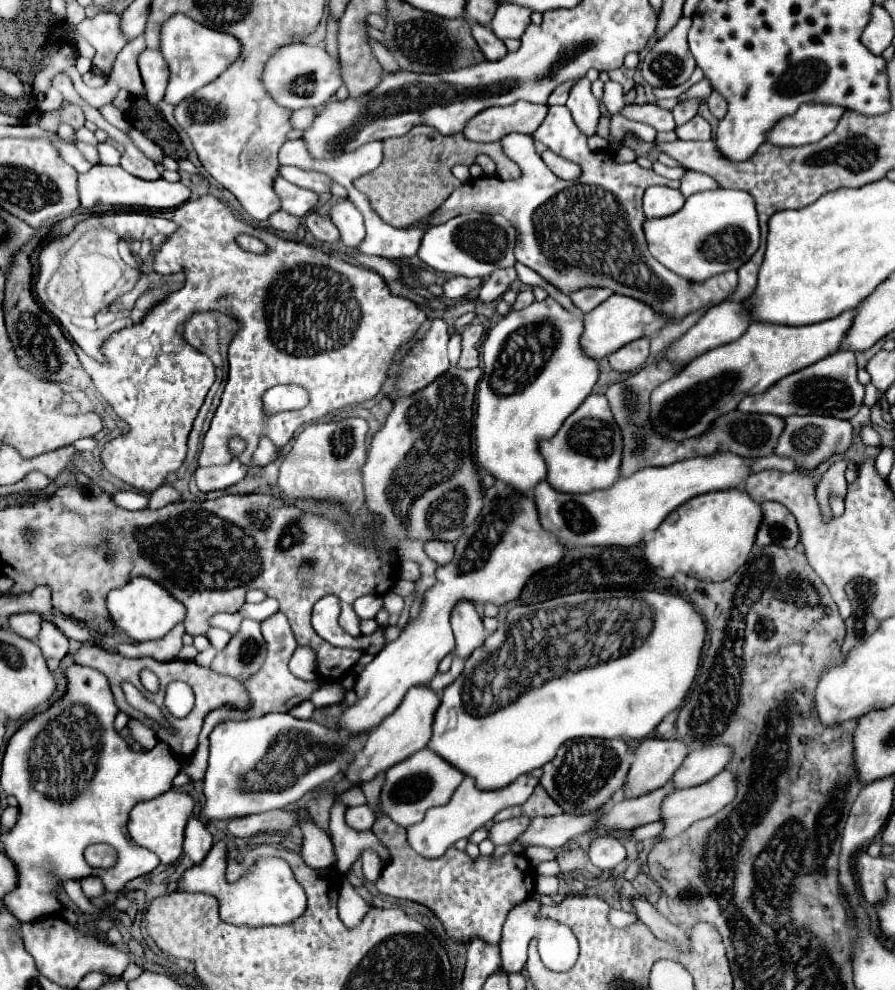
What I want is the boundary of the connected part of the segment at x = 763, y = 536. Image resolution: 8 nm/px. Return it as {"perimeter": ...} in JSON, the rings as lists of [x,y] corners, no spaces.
{"perimeter":[[[766,501],[762,503],[762,521],[756,533],[758,547],[780,545],[780,547],[796,547],[798,545],[798,525],[796,519],[784,505]]]}

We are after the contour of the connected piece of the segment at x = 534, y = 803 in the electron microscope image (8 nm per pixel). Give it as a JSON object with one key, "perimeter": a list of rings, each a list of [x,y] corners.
{"perimeter":[[[538,785],[534,789],[534,793],[530,795],[530,799],[524,805],[518,807],[508,807],[504,811],[500,811],[494,821],[504,821],[504,819],[512,819],[512,817],[520,817],[520,815],[528,815],[528,817],[546,817],[546,815],[558,815],[564,813],[560,809],[560,805],[556,805],[556,801],[552,801],[552,797],[548,797],[548,793],[542,789],[542,785]]]}

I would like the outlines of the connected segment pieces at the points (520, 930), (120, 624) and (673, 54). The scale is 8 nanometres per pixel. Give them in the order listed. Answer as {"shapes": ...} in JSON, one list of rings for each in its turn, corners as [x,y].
{"shapes":[[[[532,893],[526,901],[522,901],[520,905],[516,905],[510,913],[508,919],[504,923],[502,929],[502,941],[500,941],[500,949],[502,949],[502,969],[506,973],[518,973],[522,971],[524,963],[526,963],[526,947],[528,941],[536,938],[538,940],[539,955],[543,964],[552,971],[564,972],[568,971],[578,957],[578,941],[574,937],[574,933],[556,921],[550,921],[546,917],[540,915],[540,893]]],[[[134,577],[122,589],[114,589],[106,597],[106,607],[116,629],[124,631],[132,641],[150,641],[164,637],[176,623],[184,621],[186,609],[164,587],[148,577]]],[[[692,17],[680,21],[654,43],[642,61],[642,77],[652,87],[674,87],[692,75],[696,61],[688,49],[688,29]]]]}

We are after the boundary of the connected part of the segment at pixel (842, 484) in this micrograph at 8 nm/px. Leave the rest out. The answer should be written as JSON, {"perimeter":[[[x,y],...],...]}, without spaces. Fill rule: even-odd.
{"perimeter":[[[842,459],[838,463],[834,463],[820,479],[818,483],[818,501],[820,501],[820,507],[824,509],[826,515],[830,515],[830,507],[828,507],[828,497],[830,493],[836,493],[836,495],[846,495],[846,489],[848,489],[848,483],[844,479],[844,471],[846,471],[846,465],[848,465],[848,459]]]}

